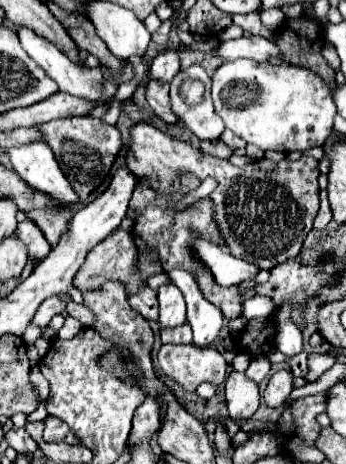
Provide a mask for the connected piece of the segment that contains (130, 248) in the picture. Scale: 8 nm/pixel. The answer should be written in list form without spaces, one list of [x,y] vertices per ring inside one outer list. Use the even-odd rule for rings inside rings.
[[[114,230],[112,234],[108,234],[104,238],[104,242],[98,242],[98,246],[94,246],[94,250],[90,250],[90,254],[86,256],[86,262],[82,264],[82,268],[78,270],[78,274],[74,278],[74,286],[80,290],[88,290],[88,288],[98,288],[106,280],[122,280],[126,284],[126,292],[134,294],[134,292],[138,292],[140,286],[144,286],[140,276],[134,274],[136,256],[138,256],[138,250],[134,246],[130,232]]]

